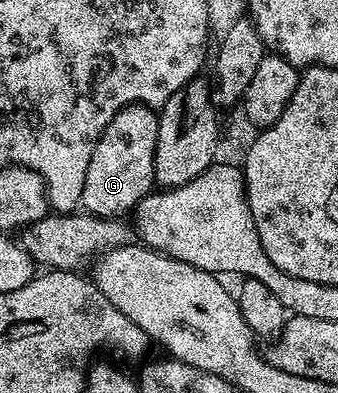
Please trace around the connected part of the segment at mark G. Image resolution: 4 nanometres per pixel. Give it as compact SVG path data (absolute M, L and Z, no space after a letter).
M125 106L104 128L84 176L81 209L97 218L117 218L129 215L138 201L155 189L154 153L158 135L158 114L149 106Z

